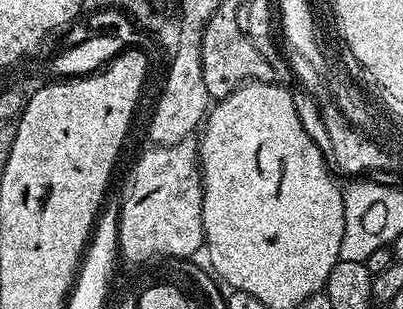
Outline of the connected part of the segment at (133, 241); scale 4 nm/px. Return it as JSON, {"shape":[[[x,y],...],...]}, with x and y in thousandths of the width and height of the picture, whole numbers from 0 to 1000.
{"shape":[[[481,447],[439,469],[372,479],[335,540],[323,544],[328,605],[318,612],[313,680],[300,683],[305,799],[315,825],[360,828],[380,812],[471,816],[506,796],[504,770],[504,547],[494,537],[494,482]]]}

